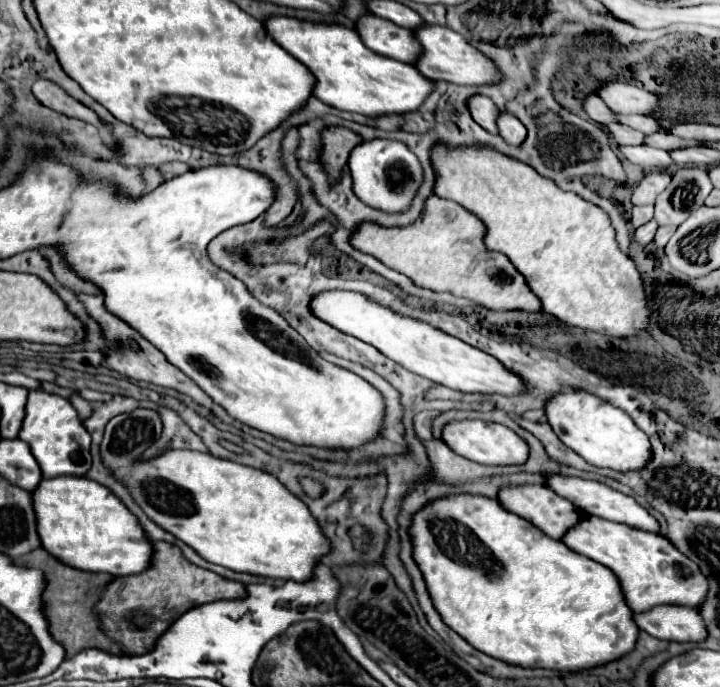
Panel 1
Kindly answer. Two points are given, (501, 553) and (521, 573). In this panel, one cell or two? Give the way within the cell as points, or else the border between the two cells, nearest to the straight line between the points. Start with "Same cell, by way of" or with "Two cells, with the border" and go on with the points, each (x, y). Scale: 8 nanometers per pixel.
Same cell, by way of (512, 564)

